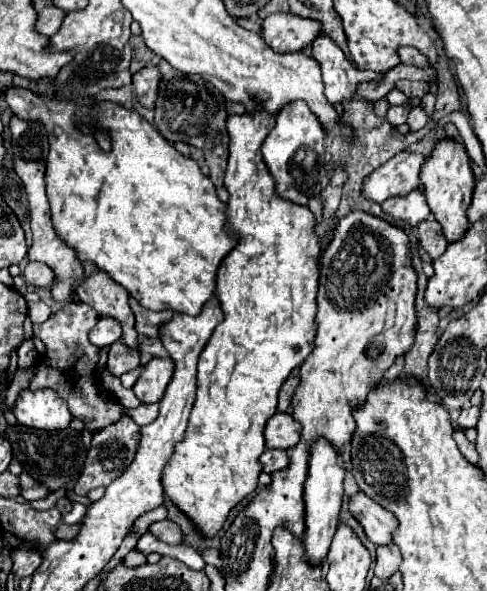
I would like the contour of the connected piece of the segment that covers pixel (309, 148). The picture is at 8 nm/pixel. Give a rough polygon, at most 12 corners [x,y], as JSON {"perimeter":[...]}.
{"perimeter":[[304,101],[288,103],[262,143],[276,195],[318,197],[324,131]]}

